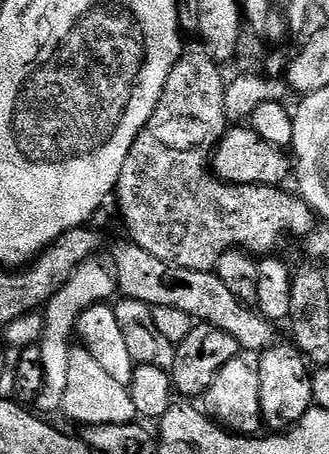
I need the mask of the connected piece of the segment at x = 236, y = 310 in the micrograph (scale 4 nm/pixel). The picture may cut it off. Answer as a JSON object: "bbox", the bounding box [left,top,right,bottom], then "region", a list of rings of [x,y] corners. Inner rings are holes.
{"bbox":[114,242,278,354],"region":[[[124,242],[117,250],[114,271],[119,291],[127,299],[146,302],[153,308],[186,310],[193,321],[213,324],[218,330],[226,330],[238,338],[245,353],[259,354],[278,342],[275,326],[262,313],[255,312],[258,310],[253,305],[244,304],[236,298],[215,271],[199,272],[167,264],[162,262],[162,258],[154,258],[154,254],[131,242]]]}

